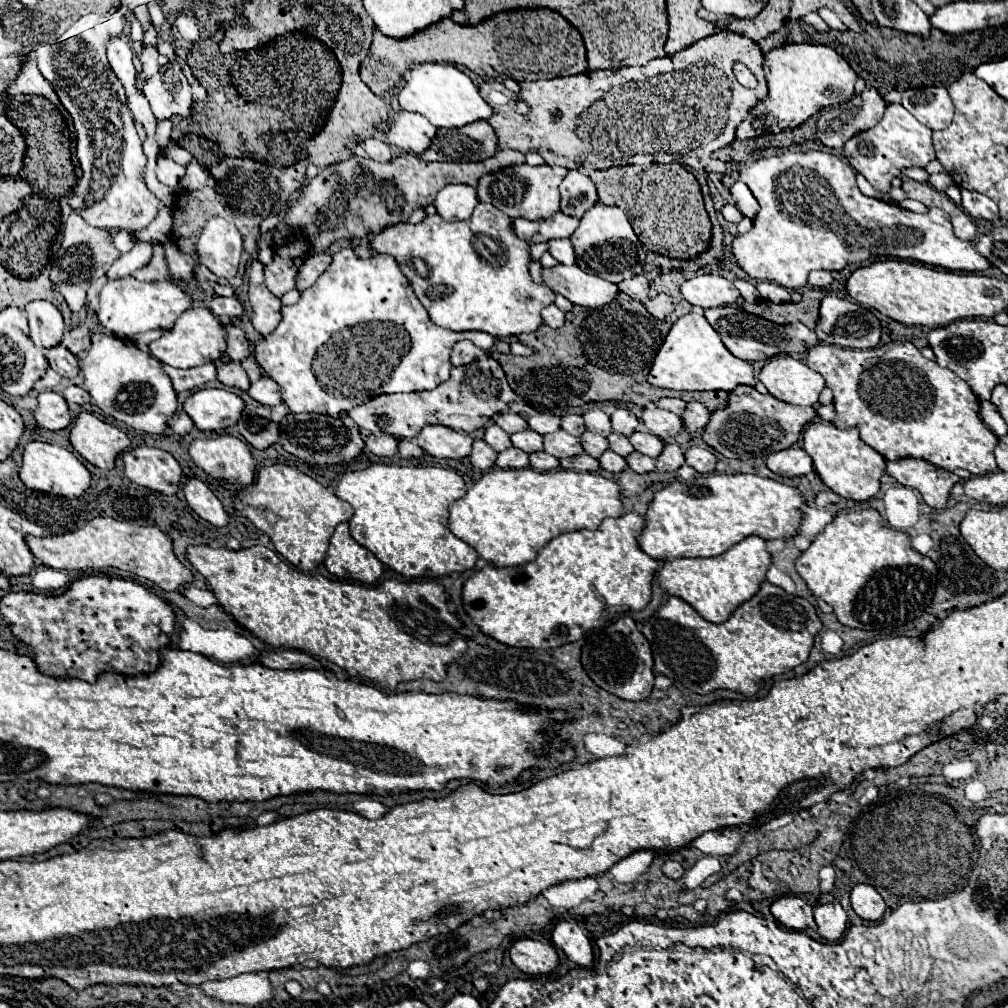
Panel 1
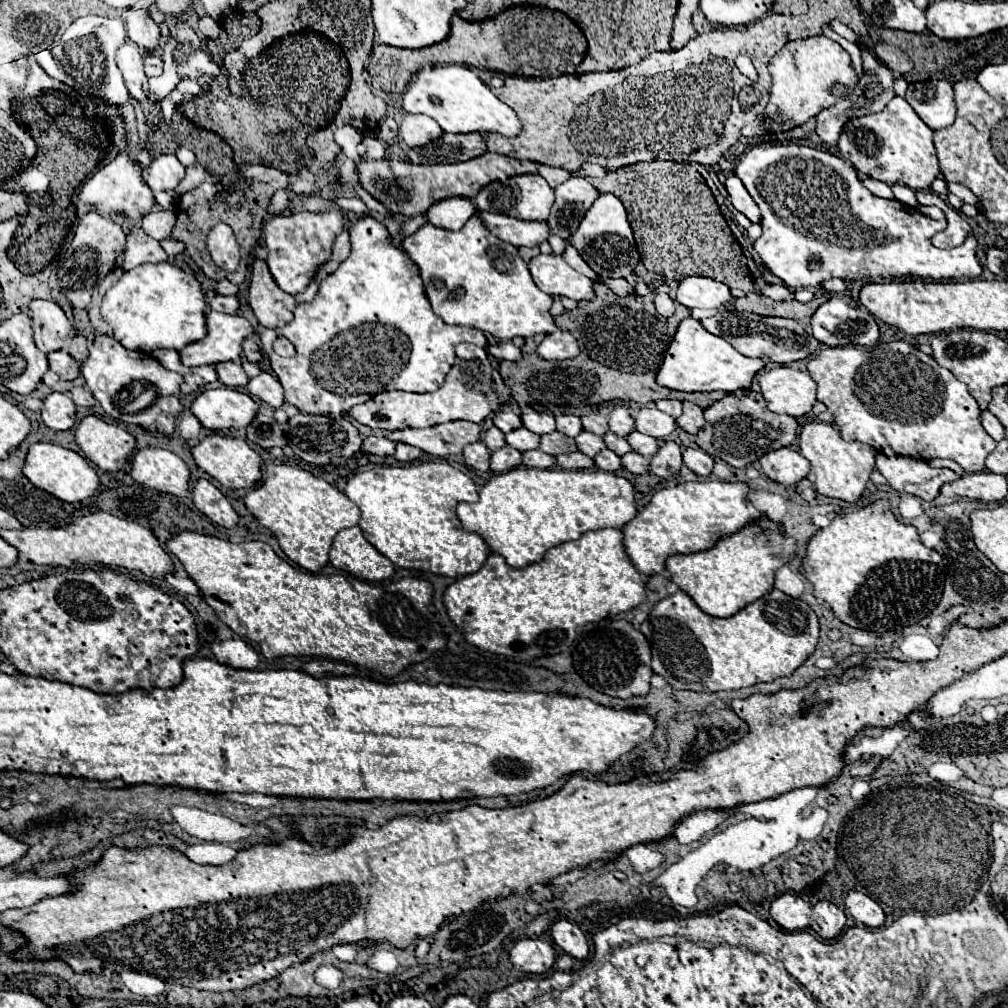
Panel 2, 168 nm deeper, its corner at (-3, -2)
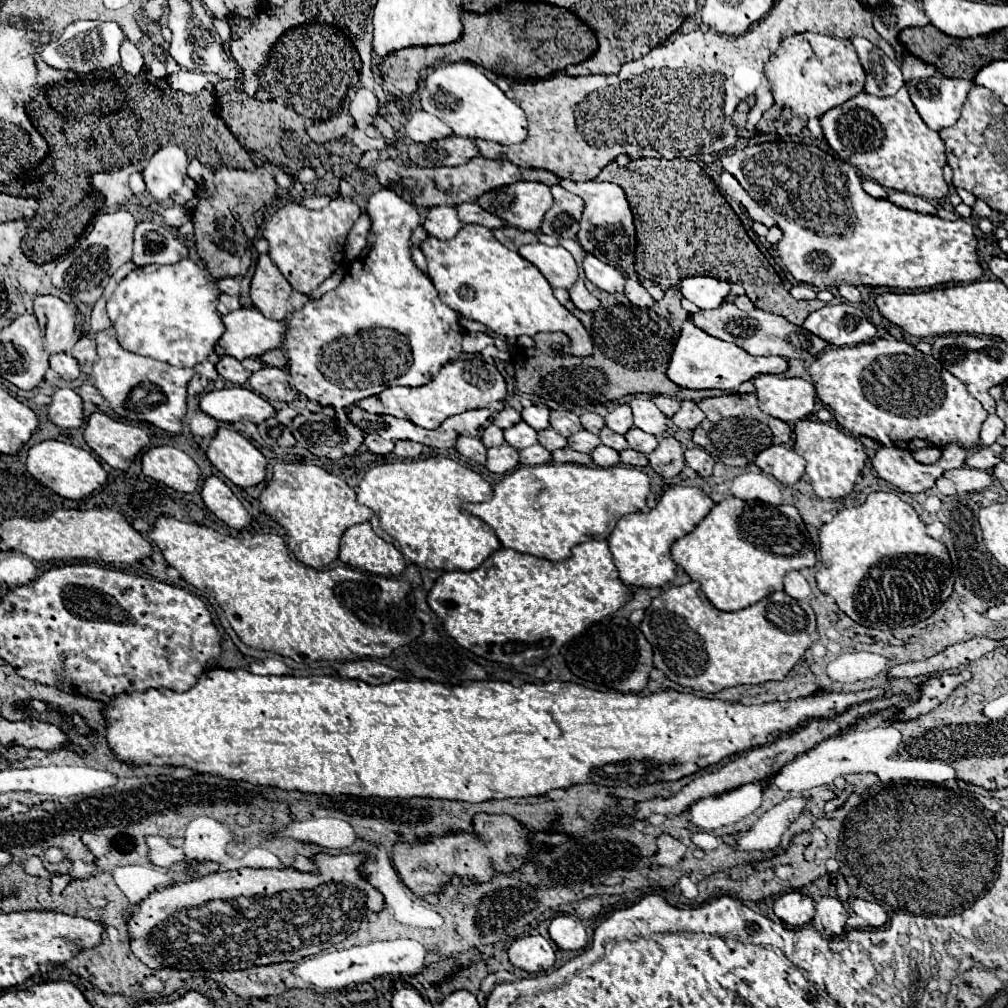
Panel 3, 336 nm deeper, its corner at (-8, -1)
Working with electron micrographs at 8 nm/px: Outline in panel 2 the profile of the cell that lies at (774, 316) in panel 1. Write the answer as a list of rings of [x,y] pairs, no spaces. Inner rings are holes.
[[[664,160],[640,162],[608,172],[604,178],[590,178],[590,184],[600,194],[614,194],[624,204],[628,212],[628,222],[634,230],[638,252],[648,272],[674,280],[682,280],[686,276],[708,276],[724,282],[730,288],[742,288],[746,296],[735,300],[737,312],[792,318],[800,322],[808,334],[812,332],[810,318],[816,308],[827,300],[826,296],[820,295],[806,304],[800,304],[795,299],[777,302],[766,298],[761,292],[755,292],[753,278],[748,276],[742,248],[732,236],[724,216],[720,214],[706,180],[692,164]]]

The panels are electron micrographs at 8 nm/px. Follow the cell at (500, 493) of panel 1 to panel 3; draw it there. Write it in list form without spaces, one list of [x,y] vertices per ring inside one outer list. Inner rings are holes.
[[[547,463],[535,467],[517,467],[511,475],[507,475],[501,483],[495,485],[495,495],[491,501],[467,503],[465,509],[493,527],[503,547],[549,561],[563,561],[571,557],[571,549],[575,545],[591,539],[607,539],[613,527],[617,525],[619,517],[627,513],[647,511],[647,503],[645,503],[647,495],[649,495],[649,477],[635,467],[613,465],[603,469],[603,467],[585,467],[573,463],[559,463],[559,465]]]

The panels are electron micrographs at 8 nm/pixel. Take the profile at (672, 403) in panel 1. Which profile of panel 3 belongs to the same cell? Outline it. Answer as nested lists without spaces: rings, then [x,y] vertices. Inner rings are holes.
[[[653,395],[651,401],[653,401],[653,403],[659,407],[659,411],[661,411],[663,415],[667,415],[667,417],[673,417],[673,415],[677,413],[677,409],[679,409],[679,401],[673,399],[673,397],[667,397],[667,395]]]

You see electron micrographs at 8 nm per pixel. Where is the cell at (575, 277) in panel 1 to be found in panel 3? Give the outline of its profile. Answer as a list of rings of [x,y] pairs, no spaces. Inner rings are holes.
[[[537,241],[537,243],[519,247],[517,253],[523,259],[527,259],[529,263],[533,263],[545,275],[545,279],[551,283],[553,289],[557,289],[557,287],[571,289],[573,283],[577,281],[579,267],[575,263],[575,259],[571,257],[571,253],[567,253],[567,249],[563,249],[561,245],[549,247],[545,243]]]

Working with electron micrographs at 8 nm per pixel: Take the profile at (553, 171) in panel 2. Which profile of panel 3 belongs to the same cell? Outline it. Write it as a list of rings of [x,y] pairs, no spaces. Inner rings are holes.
[[[569,179],[561,181],[561,187],[577,193],[583,203],[583,217],[581,217],[581,229],[577,233],[577,239],[581,247],[601,259],[603,263],[615,267],[615,269],[625,269],[631,267],[635,261],[635,225],[633,225],[633,213],[627,203],[627,197],[623,189],[615,183],[599,183],[599,181],[585,181],[585,183],[575,183]]]

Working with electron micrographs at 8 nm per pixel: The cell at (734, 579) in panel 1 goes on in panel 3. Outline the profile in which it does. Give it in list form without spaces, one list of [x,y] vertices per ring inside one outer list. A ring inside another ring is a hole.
[[[727,495],[723,501],[715,503],[707,517],[687,535],[675,541],[671,547],[673,561],[683,567],[693,581],[701,583],[703,593],[707,599],[721,611],[741,611],[775,591],[783,589],[783,577],[789,571],[799,571],[805,567],[813,567],[815,559],[815,545],[809,545],[809,531],[793,505],[769,505],[763,501],[743,501],[737,497]]]

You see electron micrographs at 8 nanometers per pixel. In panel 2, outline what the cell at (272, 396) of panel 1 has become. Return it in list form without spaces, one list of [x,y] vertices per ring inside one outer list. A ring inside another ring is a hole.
[[[262,372],[260,376],[252,378],[246,386],[246,392],[250,396],[256,396],[258,400],[270,404],[272,408],[282,408],[284,404],[284,390],[282,390],[282,384],[278,382],[276,376],[268,374],[268,372]]]

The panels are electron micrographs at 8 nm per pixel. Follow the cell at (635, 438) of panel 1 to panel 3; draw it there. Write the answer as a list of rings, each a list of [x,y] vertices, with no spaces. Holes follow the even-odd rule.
[[[631,427],[625,433],[625,439],[627,439],[627,443],[629,443],[631,449],[641,451],[641,453],[651,453],[659,445],[659,441],[657,441],[655,435],[649,435],[649,433],[645,433],[645,431],[637,429],[637,427]]]

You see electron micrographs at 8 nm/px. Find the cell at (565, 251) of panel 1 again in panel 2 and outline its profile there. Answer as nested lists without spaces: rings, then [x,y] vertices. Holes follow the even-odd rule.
[[[566,244],[566,248],[564,248],[564,254],[562,254],[562,258],[576,270],[576,272],[580,272],[580,274],[586,274],[588,278],[598,278],[594,272],[592,272],[592,268],[582,260],[582,256],[576,252],[576,248],[572,246],[572,244]]]

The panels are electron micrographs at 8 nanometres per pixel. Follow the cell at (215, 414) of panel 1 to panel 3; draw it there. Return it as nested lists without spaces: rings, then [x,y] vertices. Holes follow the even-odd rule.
[[[225,387],[201,397],[201,411],[227,423],[263,423],[275,415],[275,409],[261,395],[245,387]]]

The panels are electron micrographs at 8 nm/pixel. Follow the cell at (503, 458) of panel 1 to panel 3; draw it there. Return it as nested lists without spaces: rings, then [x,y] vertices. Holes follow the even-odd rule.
[[[503,443],[499,447],[491,447],[487,449],[487,461],[485,461],[485,467],[493,473],[507,473],[511,469],[515,469],[519,465],[519,453]]]

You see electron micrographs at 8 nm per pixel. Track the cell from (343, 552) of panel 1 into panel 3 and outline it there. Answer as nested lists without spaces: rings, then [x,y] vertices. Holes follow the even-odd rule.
[[[371,523],[353,525],[343,533],[339,559],[349,567],[383,577],[397,577],[405,569],[405,557],[375,535]]]

